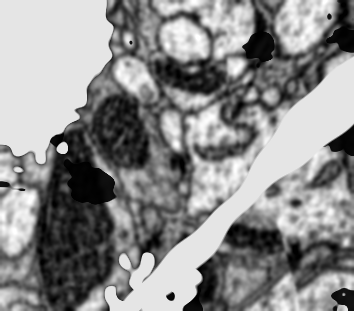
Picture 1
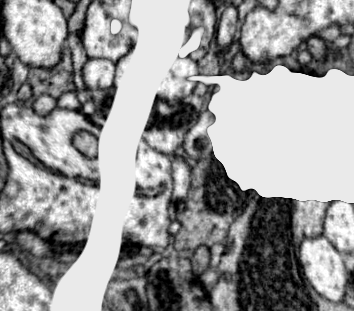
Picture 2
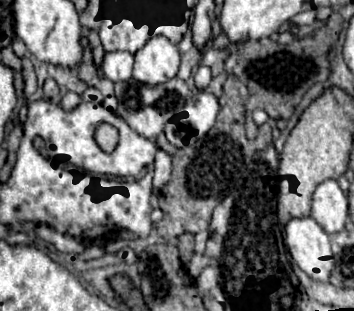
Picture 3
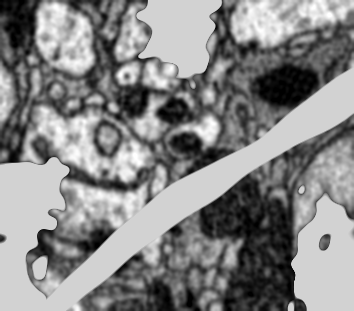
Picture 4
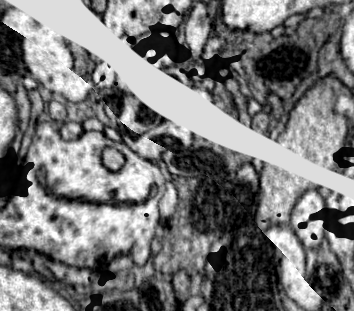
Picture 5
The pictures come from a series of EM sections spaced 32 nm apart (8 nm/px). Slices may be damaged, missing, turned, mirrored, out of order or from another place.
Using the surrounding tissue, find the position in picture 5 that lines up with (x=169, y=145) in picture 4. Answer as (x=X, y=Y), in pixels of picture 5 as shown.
(x=173, y=164)

